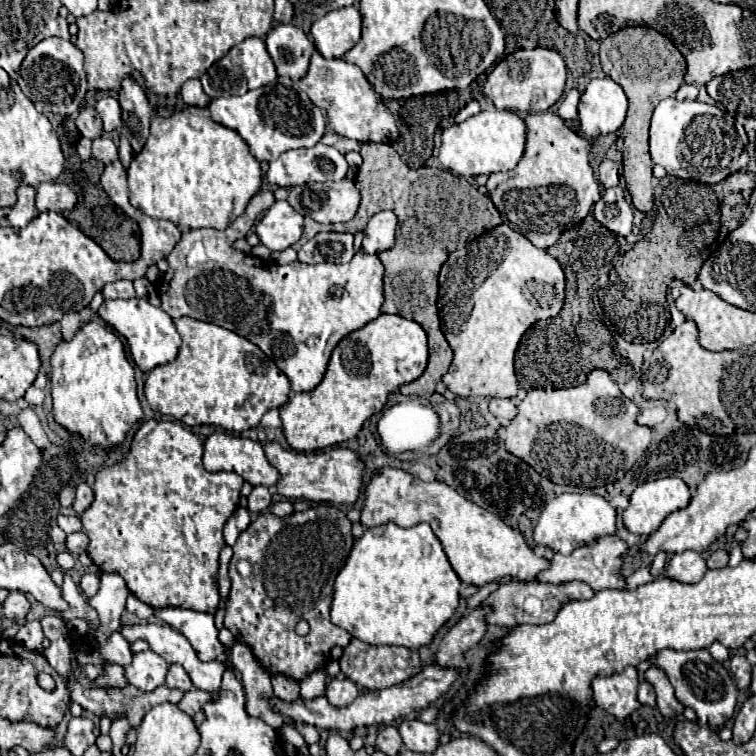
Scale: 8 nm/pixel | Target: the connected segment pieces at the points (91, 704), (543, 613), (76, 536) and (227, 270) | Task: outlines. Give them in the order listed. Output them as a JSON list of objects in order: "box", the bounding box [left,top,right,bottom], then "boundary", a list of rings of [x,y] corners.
[{"box":[67,678,185,728],"boundary":[[[73,678],[73,680],[67,682],[67,686],[69,686],[69,692],[71,692],[71,700],[81,704],[87,712],[95,714],[97,718],[107,716],[111,722],[117,720],[117,716],[125,716],[129,720],[131,728],[137,728],[141,724],[141,720],[145,718],[145,712],[149,712],[149,708],[153,708],[157,704],[163,704],[163,702],[177,702],[177,700],[181,700],[181,696],[185,696],[185,692],[181,692],[179,688],[169,688],[165,684],[155,688],[153,692],[143,692],[143,690],[133,688],[131,684],[127,684],[123,688],[83,688]]]},{"box":[481,580,593,628],"boundary":[[[529,580],[529,582],[509,582],[509,584],[501,584],[487,600],[481,602],[481,606],[491,608],[489,616],[487,616],[487,624],[497,624],[497,626],[505,626],[505,628],[513,628],[517,624],[547,624],[555,618],[555,614],[559,612],[559,608],[565,602],[571,600],[589,600],[593,598],[593,588],[589,588],[589,584],[585,582],[567,582],[567,584],[545,584],[539,580]]]},{"box":[65,532,89,554],"boundary":[[[83,532],[69,534],[67,536],[67,542],[65,542],[65,546],[67,546],[67,550],[71,554],[83,554],[87,550],[87,544],[89,544],[89,538]]]},{"box":[159,190,383,392],"boundary":[[[259,190],[247,210],[237,216],[231,226],[225,230],[187,230],[183,232],[181,240],[175,244],[173,252],[167,256],[169,270],[165,272],[159,284],[161,308],[173,318],[189,316],[201,322],[211,322],[223,326],[255,346],[259,346],[289,378],[293,392],[311,392],[321,380],[327,370],[327,362],[331,358],[333,348],[351,332],[363,328],[371,320],[381,314],[383,304],[383,264],[377,254],[367,254],[359,250],[351,262],[347,264],[303,264],[299,260],[291,264],[275,264],[233,248],[237,238],[245,238],[251,226],[255,224],[257,216],[263,214],[273,204],[271,190]]]}]

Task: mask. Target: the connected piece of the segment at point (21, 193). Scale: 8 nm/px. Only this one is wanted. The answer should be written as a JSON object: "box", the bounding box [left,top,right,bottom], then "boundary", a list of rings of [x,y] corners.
{"box":[7,184,37,228],"boundary":[[[21,184],[17,188],[17,204],[11,208],[11,214],[7,218],[9,218],[11,226],[23,228],[35,216],[37,216],[37,208],[35,208],[35,188],[33,186],[27,186],[27,184]]]}

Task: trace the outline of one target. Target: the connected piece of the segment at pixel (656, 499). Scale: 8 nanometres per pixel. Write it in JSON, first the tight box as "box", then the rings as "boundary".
{"box":[623,476,691,536],"boundary":[[[675,476],[641,484],[631,494],[629,506],[623,512],[623,524],[631,534],[649,536],[671,512],[685,508],[689,500],[691,494],[685,482]]]}

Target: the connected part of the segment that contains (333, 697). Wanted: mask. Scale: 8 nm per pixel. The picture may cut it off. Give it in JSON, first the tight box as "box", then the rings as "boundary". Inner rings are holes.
{"box":[325,676,359,706],"boundary":[[[335,676],[327,684],[325,696],[333,706],[347,706],[359,696],[359,686],[353,684],[353,680],[349,680],[345,676]]]}

